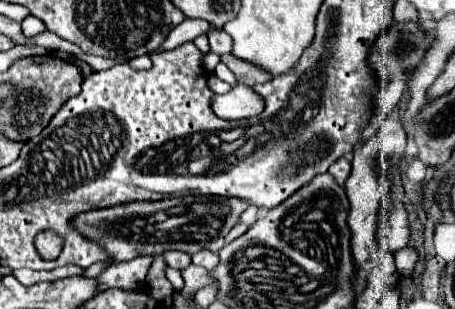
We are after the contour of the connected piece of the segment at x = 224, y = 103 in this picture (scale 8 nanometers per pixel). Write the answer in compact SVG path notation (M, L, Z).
M233 86L227 94L213 96L211 100L213 112L223 120L241 120L253 118L263 112L263 100L253 88L247 86Z

